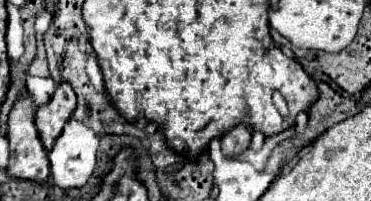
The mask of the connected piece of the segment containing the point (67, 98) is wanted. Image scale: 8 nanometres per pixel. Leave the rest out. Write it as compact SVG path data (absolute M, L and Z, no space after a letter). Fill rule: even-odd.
M62 81L62 85L56 85L54 97L50 97L50 101L36 111L36 127L46 149L52 147L54 139L64 129L64 123L72 117L74 107L76 107L76 95L72 87L66 85L66 81Z

